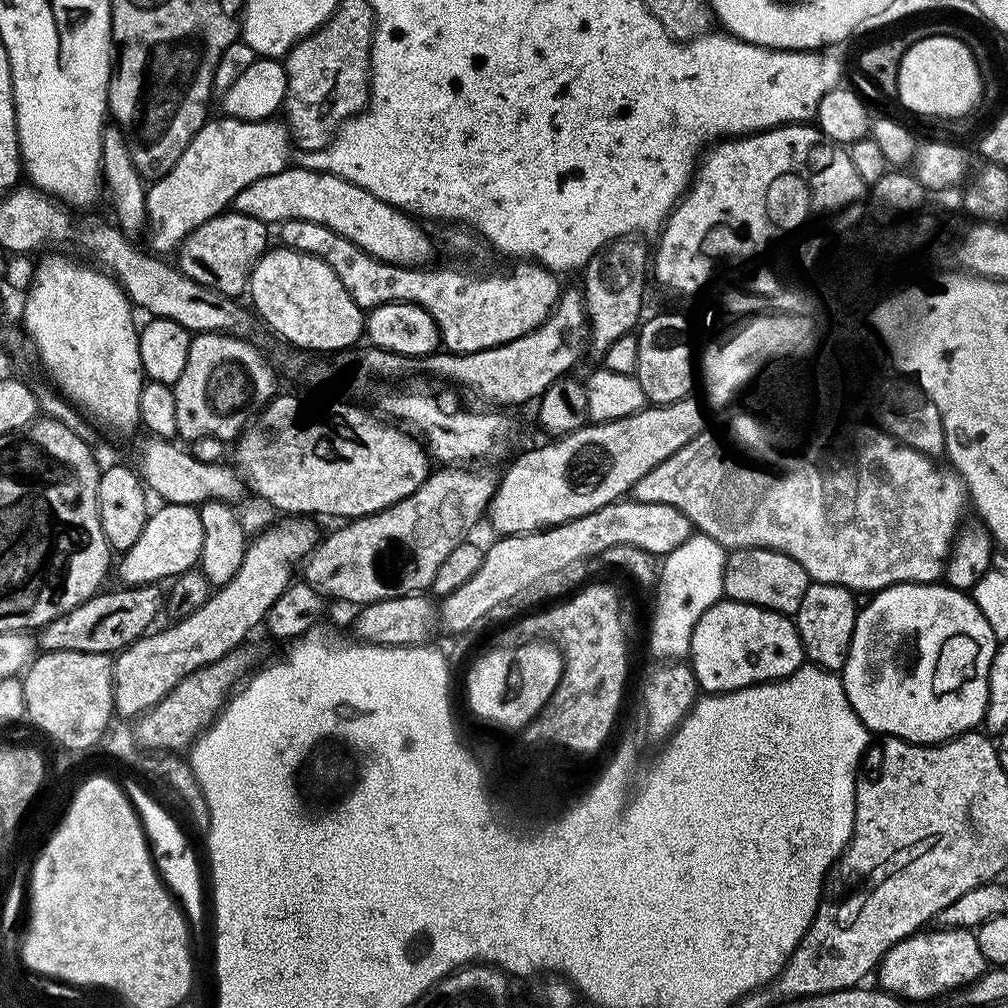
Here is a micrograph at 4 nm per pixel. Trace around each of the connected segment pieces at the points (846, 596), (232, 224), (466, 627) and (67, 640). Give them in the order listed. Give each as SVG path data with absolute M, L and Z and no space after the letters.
M809 583L806 598L802 598L802 606L798 606L794 613L794 623L804 647L804 655L816 667L835 673L843 669L850 642L854 638L858 611L855 599L857 597L851 588L843 588L837 584Z
M225 210L219 216L202 222L202 226L185 238L178 249L178 267L202 286L210 286L233 298L239 297L239 292L243 293L248 287L254 266L269 247L268 232L269 225L258 222L258 218Z
M621 498L565 524L555 524L539 532L522 532L519 536L500 536L492 545L487 545L482 566L478 566L474 578L439 601L439 627L449 634L472 632L475 624L491 614L494 606L502 606L507 599L525 592L543 576L566 571L580 561L600 558L611 547L623 544L640 547L654 557L663 558L678 550L678 546L692 535L694 529L690 518L674 506Z
M142 584L139 586L119 586L113 592L101 590L91 596L86 602L74 606L66 614L54 618L38 632L38 648L40 652L61 652L62 650L78 650L82 654L119 654L130 647L135 640L140 639L153 627L156 615L161 615L165 607L165 593L159 592L156 584Z

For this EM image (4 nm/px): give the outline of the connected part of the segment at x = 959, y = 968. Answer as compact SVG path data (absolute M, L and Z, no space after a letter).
M940 928L936 932L932 930L921 930L913 936L907 936L902 942L898 942L890 951L884 955L878 965L879 987L886 992L893 992L901 996L903 1000L919 1002L919 1000L932 1000L935 996L947 997L948 993L956 991L957 988L974 982L986 971L986 961L982 958L982 950L978 950L975 931L966 928Z

